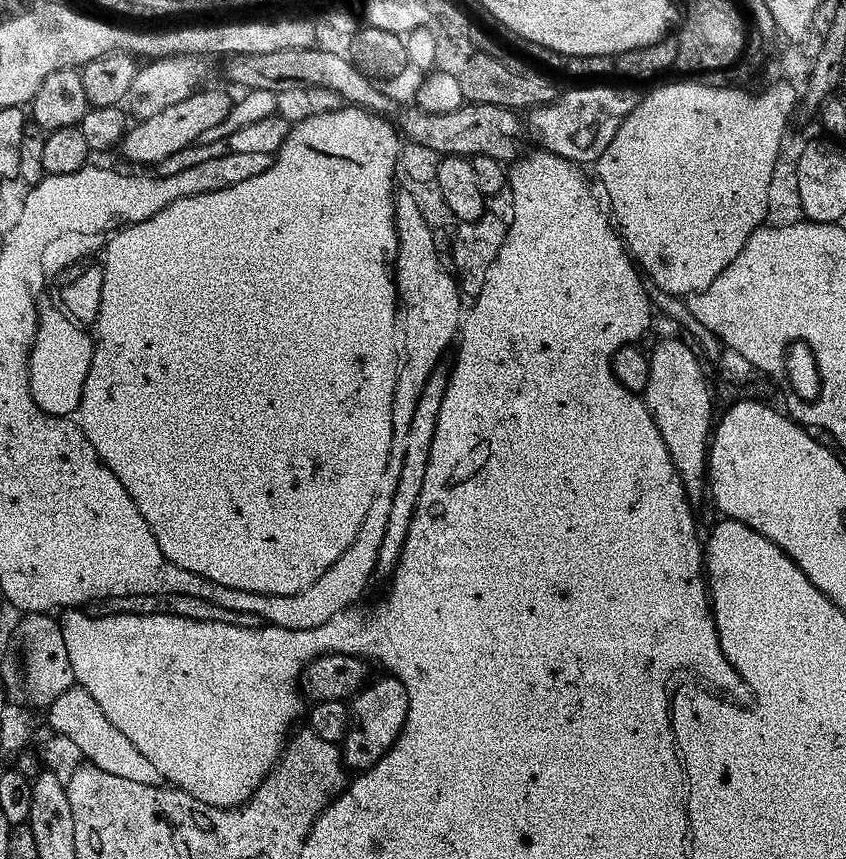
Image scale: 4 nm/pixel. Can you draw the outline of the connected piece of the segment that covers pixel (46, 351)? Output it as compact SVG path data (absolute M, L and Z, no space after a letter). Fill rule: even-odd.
M49 306L45 307L40 323L31 350L33 360L28 365L31 394L39 401L41 408L46 408L57 416L67 416L67 410L77 405L77 399L84 389L84 374L81 370L87 370L88 363L93 361L94 340L92 336L77 332L76 328L72 328L63 316L57 315Z

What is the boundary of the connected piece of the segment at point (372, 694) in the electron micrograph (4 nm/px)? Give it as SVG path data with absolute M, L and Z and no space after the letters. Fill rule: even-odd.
M383 675L377 680L369 679L348 704L348 729L342 741L342 763L345 769L356 768L357 773L369 771L391 750L406 722L406 686L402 686L397 676Z

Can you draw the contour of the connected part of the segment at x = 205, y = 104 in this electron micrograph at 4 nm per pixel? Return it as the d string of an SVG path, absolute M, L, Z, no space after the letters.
M208 86L201 87L186 98L182 98L182 102L174 102L174 106L166 106L166 110L154 114L154 118L133 123L125 132L122 141L124 156L132 164L154 166L162 162L162 158L167 158L177 150L197 143L206 134L206 130L214 130L214 126L218 126L218 122L226 118L233 103L233 97L230 98L224 91L216 90L212 94Z

